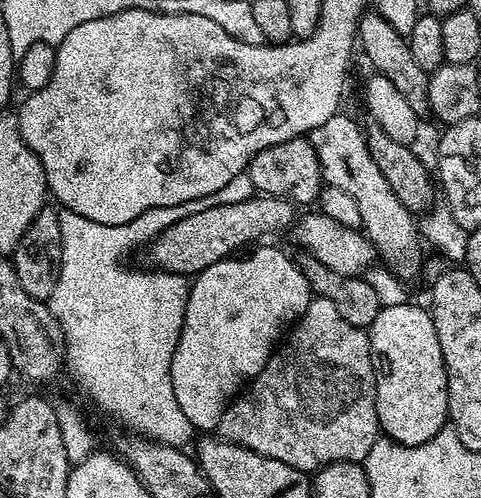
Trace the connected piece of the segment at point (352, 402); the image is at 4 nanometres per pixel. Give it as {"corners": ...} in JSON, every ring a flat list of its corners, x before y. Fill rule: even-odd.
{"corners":[[317,296,306,306,306,310,301,314,299,320,292,325,287,333,286,339,273,351,271,358,262,366,262,370,250,383,243,389,242,394,237,395,229,403,228,409,222,414,218,425,219,439,228,440,232,444,237,444,243,448,254,450,266,458,274,458,278,462,286,462,286,466,294,466,298,471,305,474,315,474,327,464,342,462,343,460,354,460,363,462,366,454,370,454,370,446,381,439,380,423,376,413,376,367,372,365,372,351,368,341,368,333,365,329,358,326,350,326,342,314,326,298]]}

